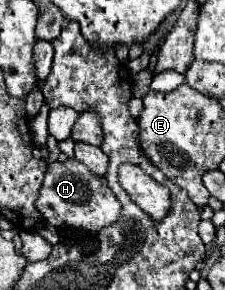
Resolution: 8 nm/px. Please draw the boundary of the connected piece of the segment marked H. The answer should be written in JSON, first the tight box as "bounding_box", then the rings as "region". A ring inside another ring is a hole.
{"bounding_box":[36,158,122,232],"region":[[[68,158],[66,162],[48,164],[44,174],[44,184],[36,200],[36,208],[44,216],[44,220],[56,228],[72,226],[72,228],[84,228],[90,232],[108,228],[108,224],[116,224],[116,220],[120,220],[122,216],[120,200],[108,188],[106,178],[96,176],[84,164],[72,158]]]}

